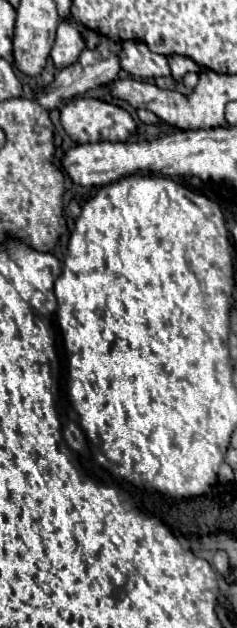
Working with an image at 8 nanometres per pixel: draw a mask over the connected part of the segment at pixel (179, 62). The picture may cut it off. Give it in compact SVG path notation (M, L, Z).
M168 55L168 65L170 65L170 73L172 73L172 81L180 83L182 77L186 73L192 73L192 71L200 71L200 65L184 55Z

